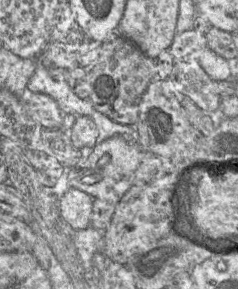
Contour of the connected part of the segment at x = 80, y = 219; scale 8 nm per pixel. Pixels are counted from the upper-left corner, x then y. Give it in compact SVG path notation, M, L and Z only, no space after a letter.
M69 188L59 199L60 219L73 230L82 230L90 226L93 199L87 193Z

